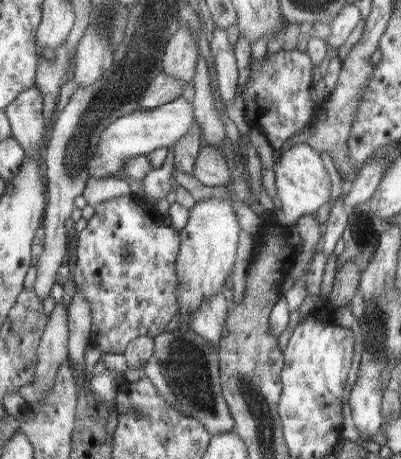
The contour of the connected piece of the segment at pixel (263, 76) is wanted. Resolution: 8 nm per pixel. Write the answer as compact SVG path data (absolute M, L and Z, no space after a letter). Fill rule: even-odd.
M279 50L277 54L265 54L263 60L255 60L253 76L247 82L243 92L245 100L245 120L251 128L257 128L261 134L267 136L273 150L281 150L283 146L301 130L315 120L313 104L313 86L315 86L315 60L305 50Z

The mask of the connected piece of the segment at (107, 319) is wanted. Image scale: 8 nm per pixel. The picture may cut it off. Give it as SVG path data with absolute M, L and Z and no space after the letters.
M137 194L105 200L95 206L93 218L87 222L87 228L79 234L77 246L77 268L75 268L75 284L79 284L79 292L89 300L93 308L93 340L105 354L125 356L129 344L135 338L157 338L161 340L169 322L185 308L181 300L181 276L179 276L179 260L183 248L183 236L177 228L165 226L163 214L151 206L145 198Z

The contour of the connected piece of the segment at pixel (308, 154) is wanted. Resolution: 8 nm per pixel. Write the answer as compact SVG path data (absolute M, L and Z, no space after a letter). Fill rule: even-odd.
M297 142L293 148L285 150L283 156L279 156L273 174L275 174L275 194L283 204L281 210L275 212L273 216L273 220L279 226L297 226L301 218L317 212L321 206L325 206L331 200L333 194L331 174L321 158L321 150L317 150L309 142Z

